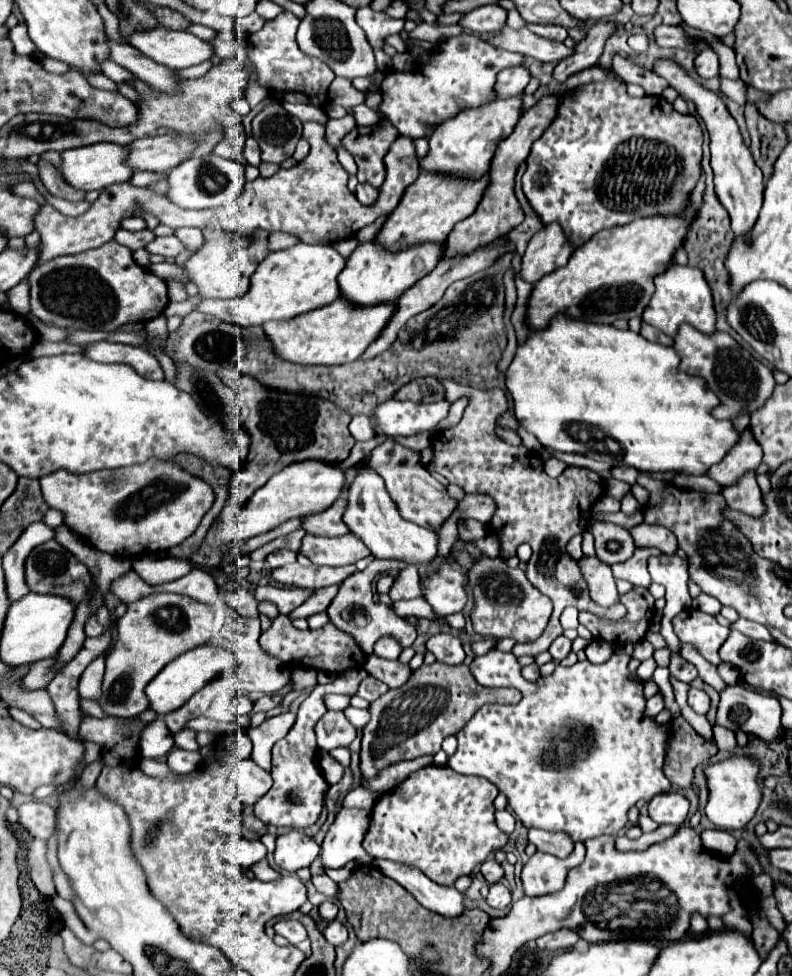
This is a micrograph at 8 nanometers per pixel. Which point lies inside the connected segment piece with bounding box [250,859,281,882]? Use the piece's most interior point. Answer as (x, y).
(262, 870)

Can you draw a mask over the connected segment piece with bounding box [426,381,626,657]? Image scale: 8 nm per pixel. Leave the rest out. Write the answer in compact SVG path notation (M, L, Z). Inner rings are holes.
M442 381L442 383L447 401L453 403L461 397L467 397L468 407L460 423L432 435L434 457L426 465L426 469L444 475L450 483L462 487L464 493L474 493L474 495L486 493L494 499L496 513L488 521L488 533L492 533L498 539L500 555L508 559L510 555L516 553L516 547L520 543L528 543L532 547L532 557L528 565L540 567L540 581L532 581L532 585L536 585L546 597L550 597L554 605L550 623L544 629L544 633L536 641L514 645L512 653L516 657L520 655L536 657L538 653L546 651L548 645L562 635L560 615L568 605L576 607L578 611L588 611L604 619L622 619L626 615L622 603L612 605L612 609L604 609L596 605L592 597L588 597L588 585L584 585L580 565L566 551L568 541L576 533L582 533L586 529L590 521L590 509L604 491L604 479L598 477L594 471L582 467L566 467L560 479L548 477L544 473L544 461L536 453L528 451L524 445L520 447L506 445L494 435L496 419L502 415L502 411L508 411L508 397L504 389L494 387L480 391L458 385L454 381Z

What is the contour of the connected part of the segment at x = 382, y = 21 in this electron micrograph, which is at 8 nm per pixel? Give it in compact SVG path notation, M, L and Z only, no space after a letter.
M362 7L356 11L356 21L364 29L364 33L374 49L378 69L388 71L392 67L392 59L384 53L384 45L390 35L396 35L404 29L404 19L394 19L386 13L376 13L370 7Z

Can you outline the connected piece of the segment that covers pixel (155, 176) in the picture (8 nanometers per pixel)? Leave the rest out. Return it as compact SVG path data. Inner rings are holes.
M134 173L130 183L138 185L138 187L150 187L150 185L158 183L164 177L166 177L166 173Z

